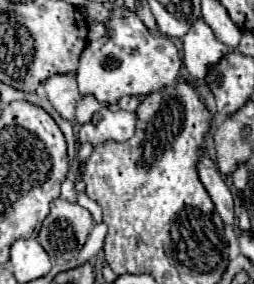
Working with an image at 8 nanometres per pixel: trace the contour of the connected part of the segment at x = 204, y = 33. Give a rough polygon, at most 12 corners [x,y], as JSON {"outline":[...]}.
{"outline":[[199,17],[183,37],[185,67],[205,85],[229,47]]}

